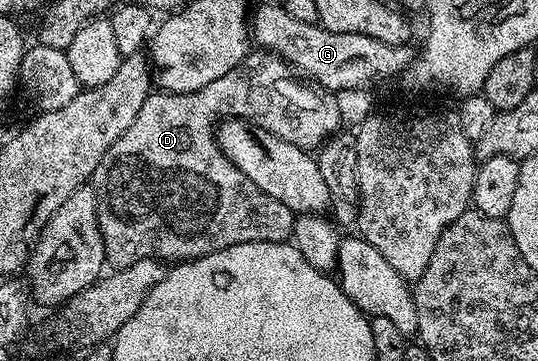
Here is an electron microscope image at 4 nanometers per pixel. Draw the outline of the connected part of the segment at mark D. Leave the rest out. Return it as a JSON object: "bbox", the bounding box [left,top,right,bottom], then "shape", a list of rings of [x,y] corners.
{"bbox":[92,52,343,270],"shape":[[[269,52],[247,54],[246,59],[240,65],[232,68],[232,72],[224,72],[224,76],[220,76],[220,80],[212,80],[212,84],[204,84],[204,88],[200,88],[196,92],[184,92],[183,94],[151,92],[144,100],[140,112],[136,112],[136,120],[132,120],[132,128],[128,128],[128,132],[124,132],[124,136],[120,136],[120,140],[116,140],[116,144],[112,144],[112,148],[108,148],[108,152],[104,152],[100,164],[96,164],[92,175],[92,185],[98,205],[98,228],[104,240],[107,267],[123,270],[128,268],[128,264],[136,264],[136,260],[148,260],[149,258],[157,258],[167,264],[177,264],[223,250],[232,244],[291,241],[296,217],[294,211],[288,209],[284,204],[280,204],[280,200],[260,192],[260,188],[256,188],[256,184],[252,184],[252,180],[248,180],[248,176],[244,176],[244,172],[240,172],[240,168],[236,168],[236,164],[232,164],[232,160],[228,160],[228,156],[224,156],[224,152],[218,147],[216,123],[228,118],[241,118],[242,121],[250,123],[253,127],[264,128],[264,132],[272,132],[272,136],[280,136],[280,140],[288,140],[288,144],[296,144],[301,150],[309,151],[321,147],[323,141],[331,134],[339,133],[340,127],[343,125],[340,111],[331,91],[324,90],[322,87],[296,76],[295,71],[290,69],[284,59],[277,58]]]}

